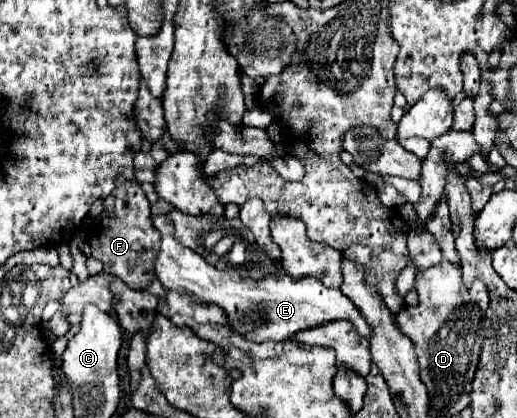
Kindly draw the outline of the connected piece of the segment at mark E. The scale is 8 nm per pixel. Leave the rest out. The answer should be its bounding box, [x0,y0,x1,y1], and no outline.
[153,215,371,343]

